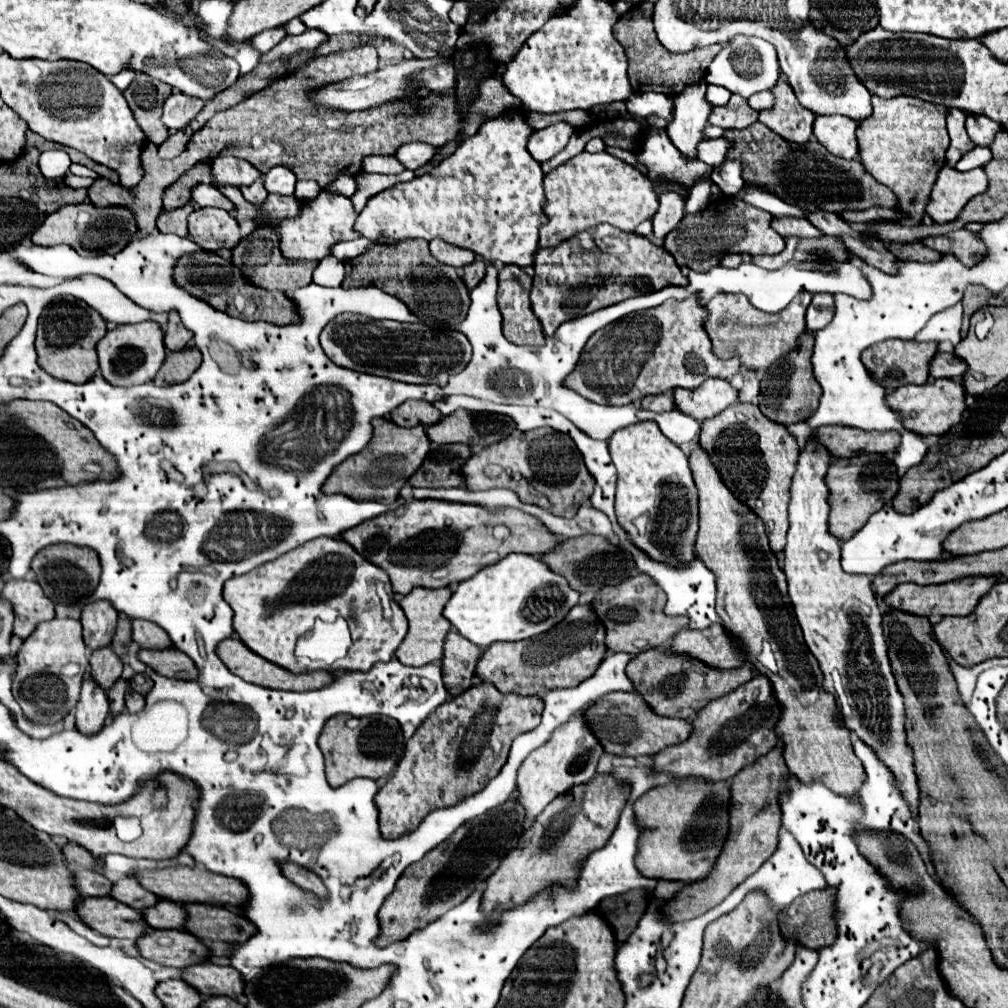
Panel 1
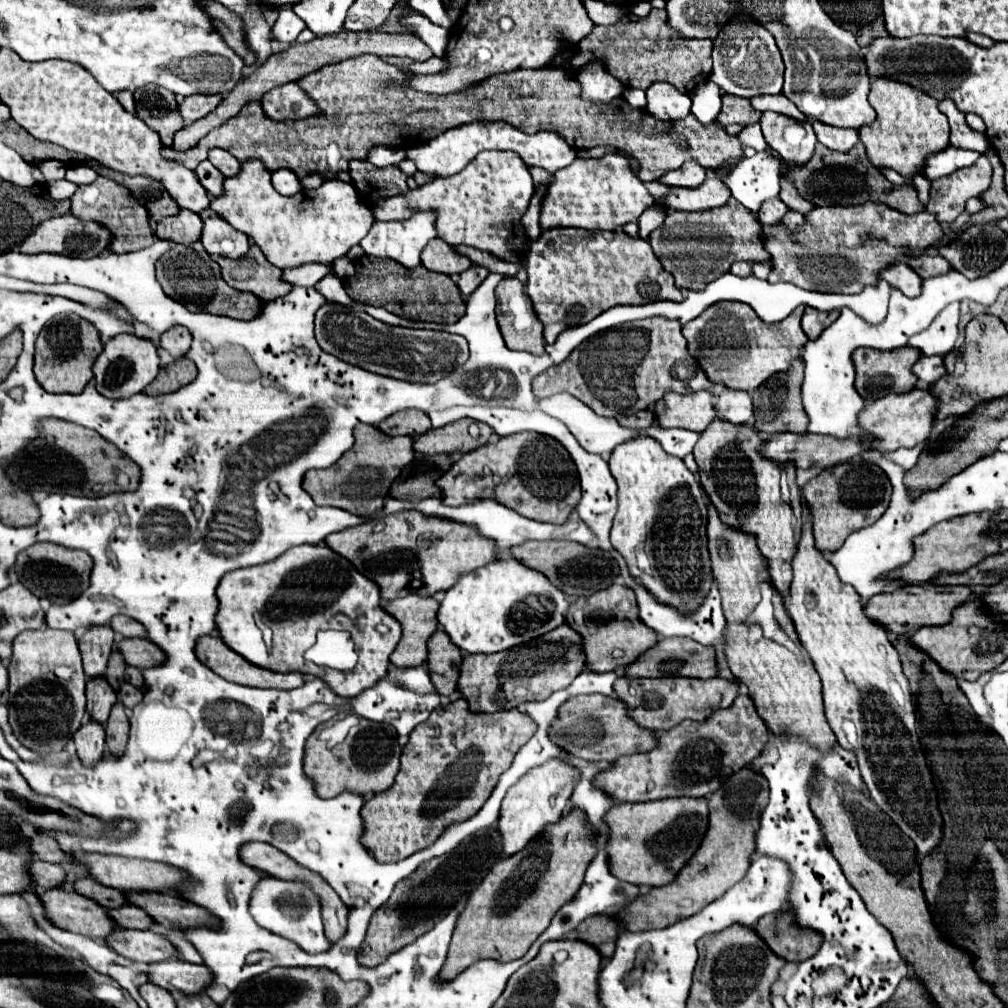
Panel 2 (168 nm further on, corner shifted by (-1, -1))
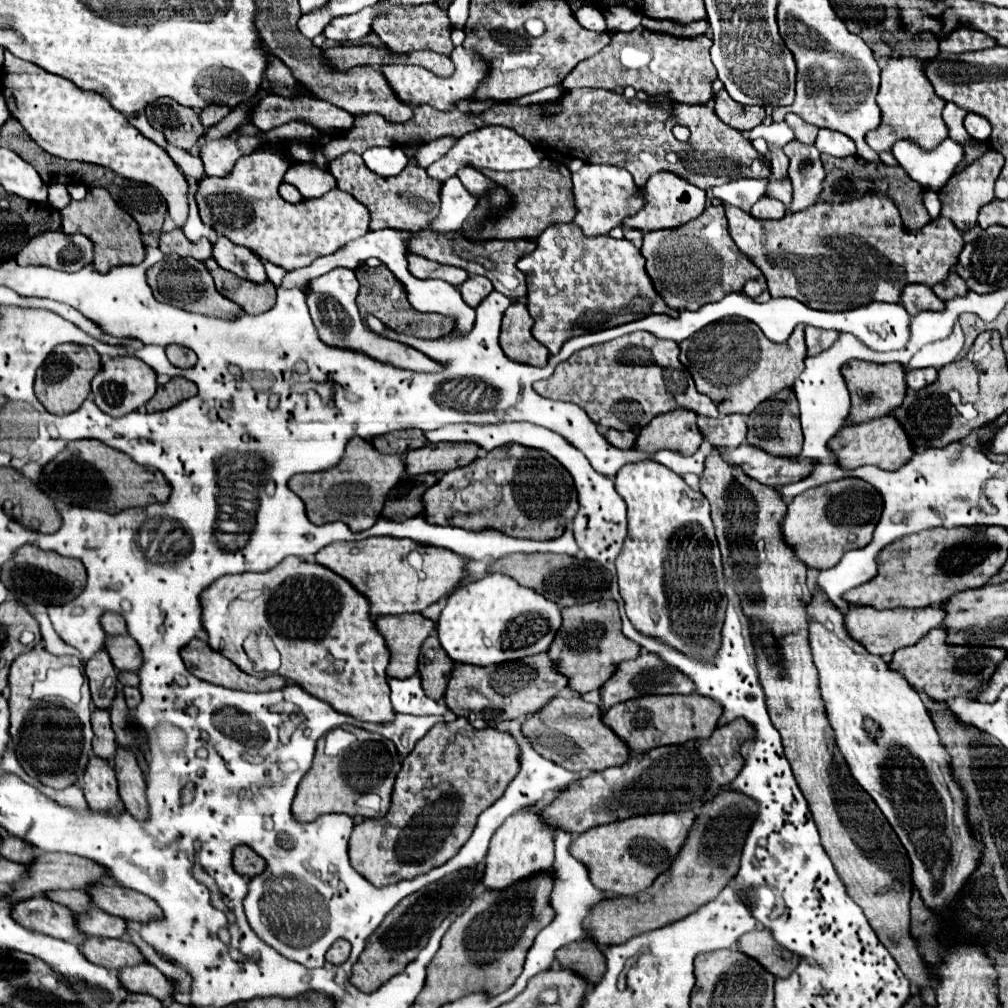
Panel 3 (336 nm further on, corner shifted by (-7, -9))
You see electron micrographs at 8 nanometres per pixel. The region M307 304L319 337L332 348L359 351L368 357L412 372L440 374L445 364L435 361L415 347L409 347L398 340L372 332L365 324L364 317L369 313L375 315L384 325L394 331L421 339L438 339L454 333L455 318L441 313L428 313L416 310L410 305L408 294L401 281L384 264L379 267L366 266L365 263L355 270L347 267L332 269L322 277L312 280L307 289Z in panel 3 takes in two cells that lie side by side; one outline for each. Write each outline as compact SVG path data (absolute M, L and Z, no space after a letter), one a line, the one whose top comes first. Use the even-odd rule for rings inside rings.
M363 263L355 269L355 273L359 282L356 303L361 316L365 317L368 313L375 315L386 327L400 334L421 339L438 339L454 333L456 327L455 318L441 313L416 310L414 306L410 305L404 284L398 281L397 277L386 265L380 264L379 267L373 268Z
M347 267L332 269L322 277L312 280L307 291L307 304L316 330L316 337L329 347L359 351L374 361L412 372L440 374L445 370L445 364L435 361L415 347L409 347L398 340L391 340L383 334L378 335L368 328L356 303L359 282L355 270L347 269Z

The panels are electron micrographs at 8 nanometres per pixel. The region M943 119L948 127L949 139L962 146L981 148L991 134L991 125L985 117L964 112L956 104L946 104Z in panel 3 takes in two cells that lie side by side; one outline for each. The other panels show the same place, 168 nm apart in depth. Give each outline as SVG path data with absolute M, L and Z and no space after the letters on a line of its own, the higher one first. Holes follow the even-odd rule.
M947 103L943 110L943 119L946 122L949 131L949 139L962 146L975 146L977 148L983 147L980 140L974 139L965 131L964 119L967 112L958 107L956 104Z
M967 113L964 119L965 131L974 139L980 140L983 144L987 142L989 134L991 134L991 125L985 117L976 116L974 113Z

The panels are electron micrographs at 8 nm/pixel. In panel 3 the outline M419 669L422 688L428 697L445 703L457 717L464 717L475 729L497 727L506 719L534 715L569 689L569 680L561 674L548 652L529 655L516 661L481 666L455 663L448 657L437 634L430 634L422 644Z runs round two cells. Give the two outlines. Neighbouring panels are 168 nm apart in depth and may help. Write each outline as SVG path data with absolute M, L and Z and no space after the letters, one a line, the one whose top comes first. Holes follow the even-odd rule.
M430 634L422 644L419 655L419 669L422 688L428 697L444 703L448 680L452 673L455 662L448 657L437 634Z
M548 652L529 655L516 661L481 666L455 663L448 680L444 703L457 717L464 717L475 729L497 727L506 719L534 715L569 689L569 680L561 674Z

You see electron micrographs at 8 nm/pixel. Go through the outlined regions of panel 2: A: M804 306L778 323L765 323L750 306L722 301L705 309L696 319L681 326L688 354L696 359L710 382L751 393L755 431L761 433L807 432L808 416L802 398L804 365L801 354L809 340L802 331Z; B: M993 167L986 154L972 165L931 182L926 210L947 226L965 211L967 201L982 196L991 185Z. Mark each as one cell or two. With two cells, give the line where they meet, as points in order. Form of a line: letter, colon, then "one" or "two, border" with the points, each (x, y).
A: two, border (800, 358), (794, 358), (784, 371), (774, 373), (768, 377), (752, 393)
B: one

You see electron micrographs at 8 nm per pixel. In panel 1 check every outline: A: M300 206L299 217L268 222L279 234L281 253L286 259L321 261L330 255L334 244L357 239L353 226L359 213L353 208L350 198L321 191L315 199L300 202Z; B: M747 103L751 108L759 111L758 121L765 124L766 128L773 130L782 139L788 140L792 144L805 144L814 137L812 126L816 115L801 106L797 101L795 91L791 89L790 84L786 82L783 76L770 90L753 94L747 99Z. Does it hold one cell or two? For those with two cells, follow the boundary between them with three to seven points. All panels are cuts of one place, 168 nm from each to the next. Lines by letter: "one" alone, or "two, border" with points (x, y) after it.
A: one
B: two, border (770, 90), (773, 102), (765, 109), (759, 111)

